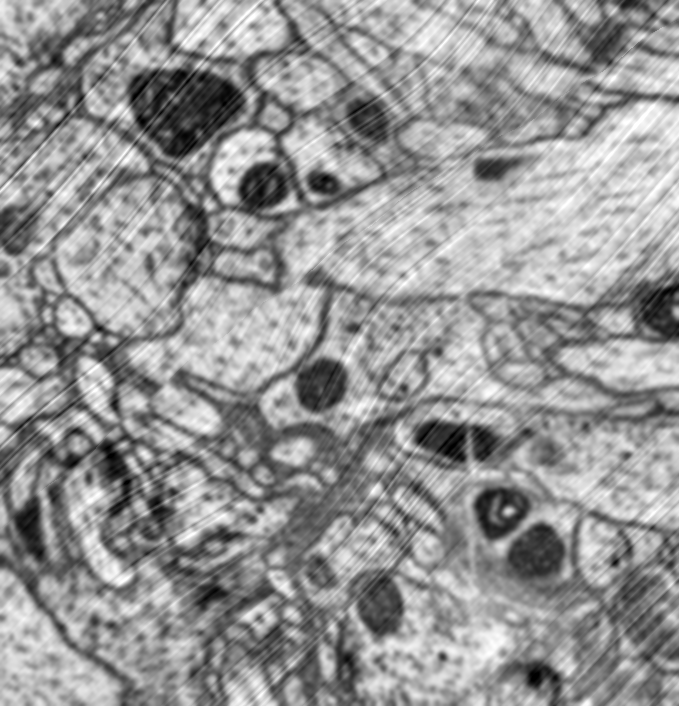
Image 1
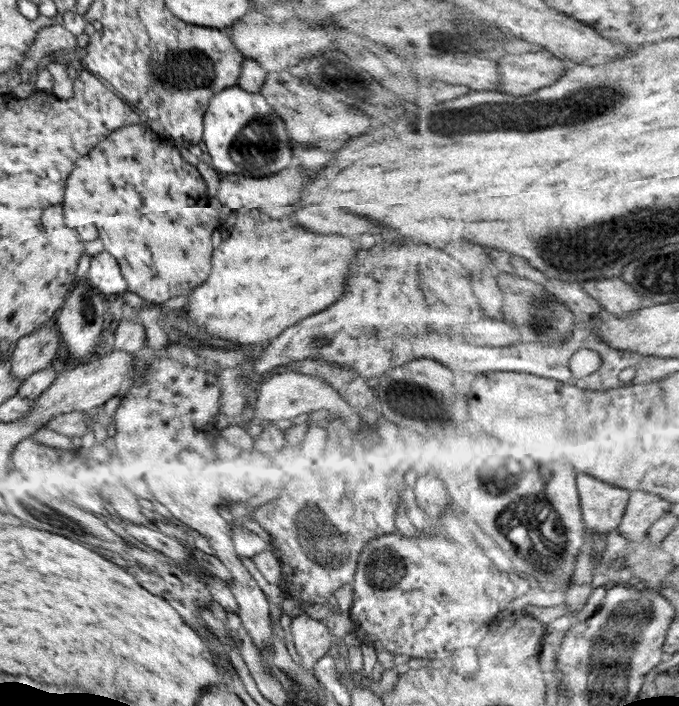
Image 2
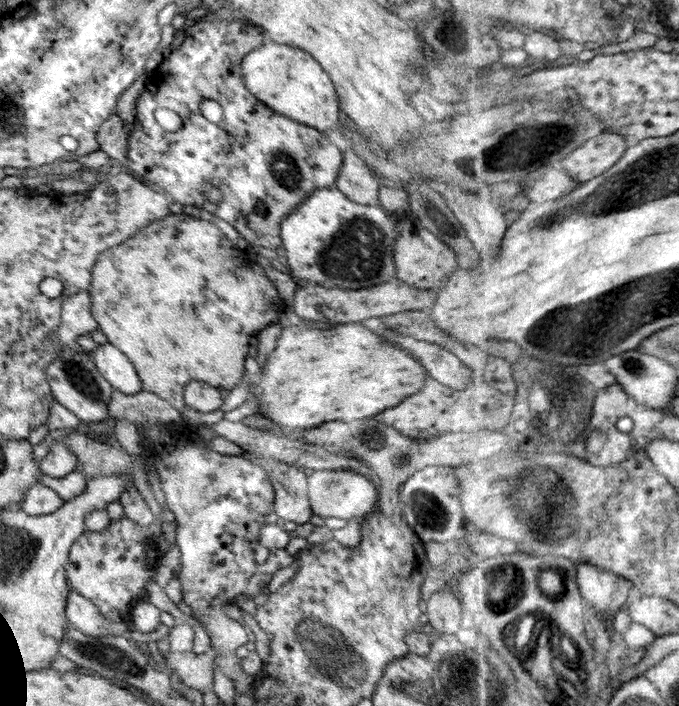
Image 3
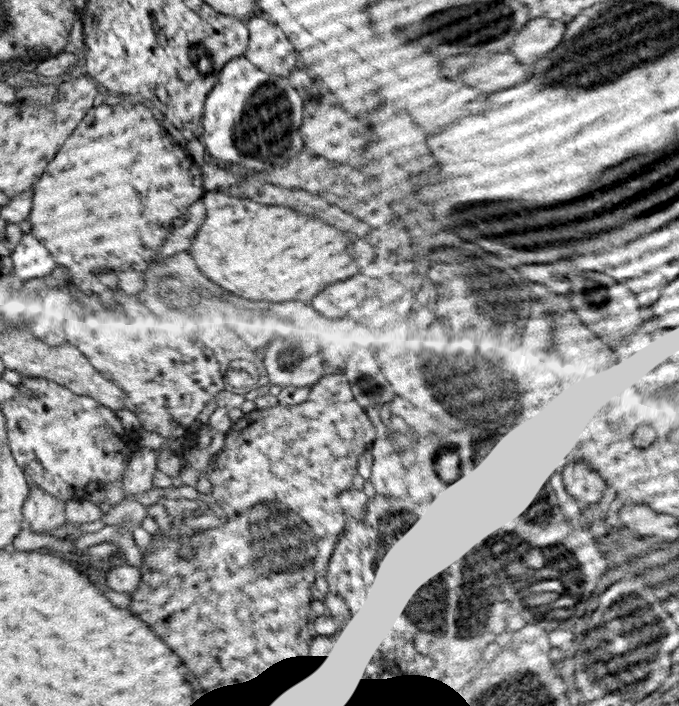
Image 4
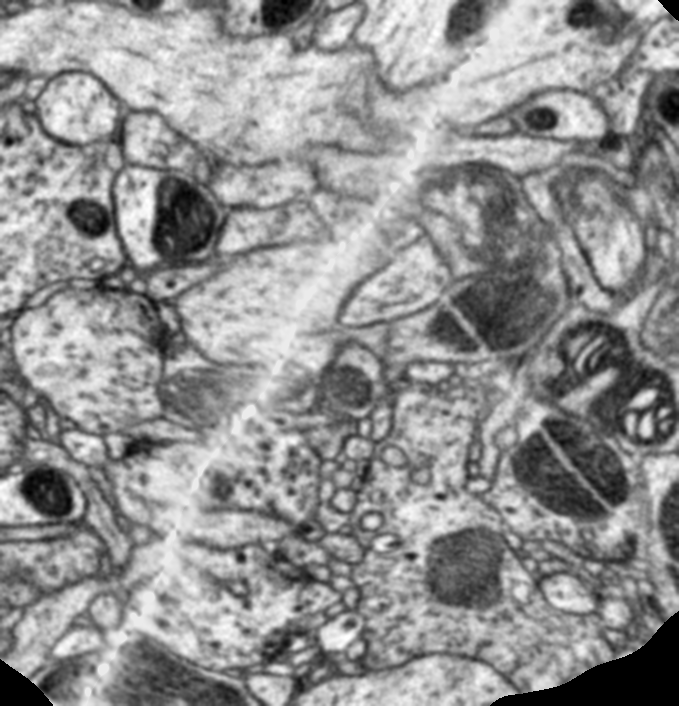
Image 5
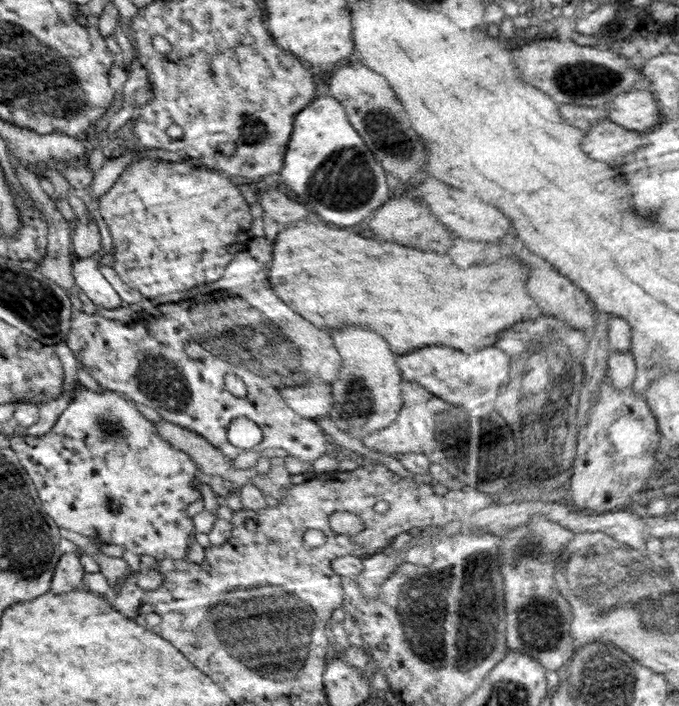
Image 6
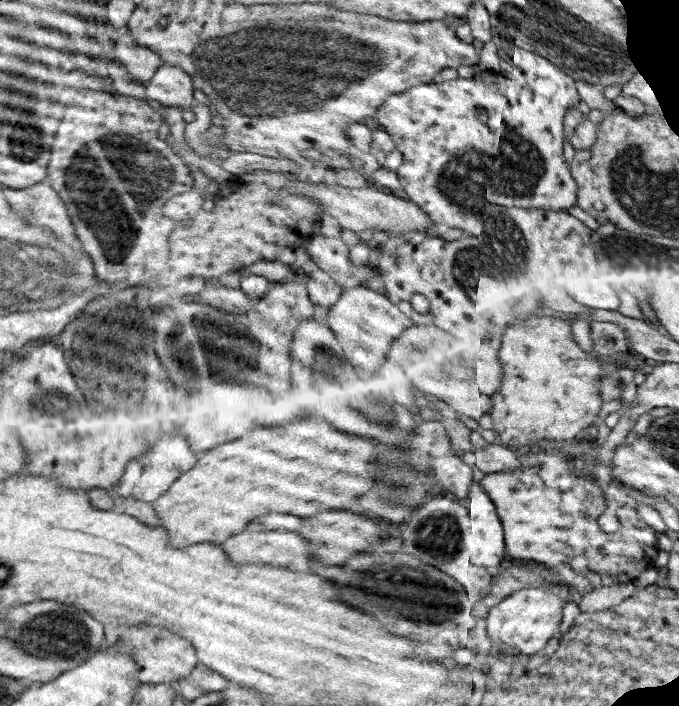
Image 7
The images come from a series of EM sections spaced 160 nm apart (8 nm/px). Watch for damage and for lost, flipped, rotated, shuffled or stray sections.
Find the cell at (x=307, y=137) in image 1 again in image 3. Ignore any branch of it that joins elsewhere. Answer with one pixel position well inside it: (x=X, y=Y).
(x=421, y=260)

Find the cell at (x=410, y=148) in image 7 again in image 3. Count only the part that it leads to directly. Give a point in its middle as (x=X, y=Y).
(x=109, y=567)

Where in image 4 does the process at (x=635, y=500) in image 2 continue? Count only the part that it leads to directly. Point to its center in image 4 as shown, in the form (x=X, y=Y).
(x=638, y=520)

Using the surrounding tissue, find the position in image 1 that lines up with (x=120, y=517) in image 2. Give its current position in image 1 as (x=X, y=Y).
(x=110, y=553)

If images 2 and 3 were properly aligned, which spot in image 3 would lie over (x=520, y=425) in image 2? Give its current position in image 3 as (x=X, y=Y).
(x=535, y=518)

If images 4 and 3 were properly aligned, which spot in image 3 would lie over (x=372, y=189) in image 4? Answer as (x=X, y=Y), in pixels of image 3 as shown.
(x=474, y=312)

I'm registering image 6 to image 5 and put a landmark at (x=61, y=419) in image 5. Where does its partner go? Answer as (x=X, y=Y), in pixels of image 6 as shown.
(x=98, y=266)

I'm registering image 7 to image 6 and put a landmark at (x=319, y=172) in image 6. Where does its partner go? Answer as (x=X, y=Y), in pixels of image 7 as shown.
(x=463, y=531)

